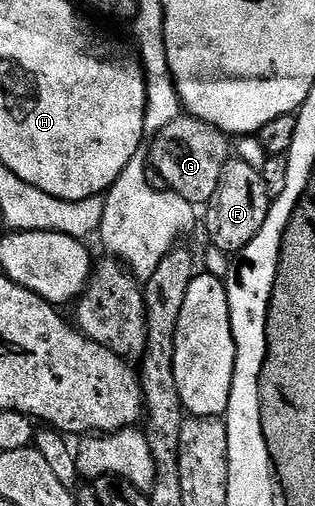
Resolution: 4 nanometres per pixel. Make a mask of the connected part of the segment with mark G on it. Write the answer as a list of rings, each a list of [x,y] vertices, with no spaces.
[[[180,113],[165,129],[161,129],[150,140],[149,167],[164,179],[170,190],[176,191],[185,201],[196,205],[210,204],[213,193],[221,181],[225,165],[233,158],[233,143],[223,131],[218,131],[200,119]]]

